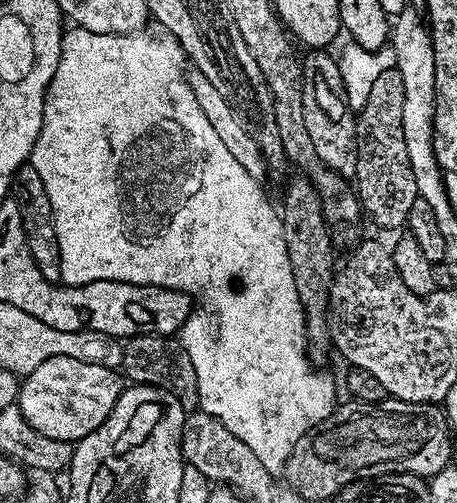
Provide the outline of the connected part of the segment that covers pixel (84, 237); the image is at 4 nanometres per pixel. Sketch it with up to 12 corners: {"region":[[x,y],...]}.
{"region":[[72,26],[29,163],[62,282],[168,287],[271,469],[335,411],[283,221],[183,48]]}

